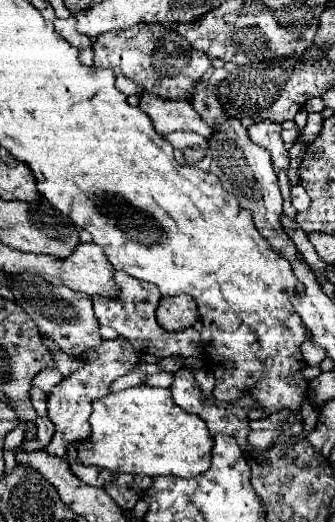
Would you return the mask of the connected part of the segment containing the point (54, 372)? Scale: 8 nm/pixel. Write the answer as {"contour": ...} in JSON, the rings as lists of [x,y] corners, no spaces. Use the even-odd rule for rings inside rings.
{"contour":[[[45,368],[41,374],[35,376],[33,384],[37,384],[37,388],[41,388],[47,394],[47,392],[51,392],[53,384],[59,384],[59,380],[63,380],[63,376],[57,368]]]}

